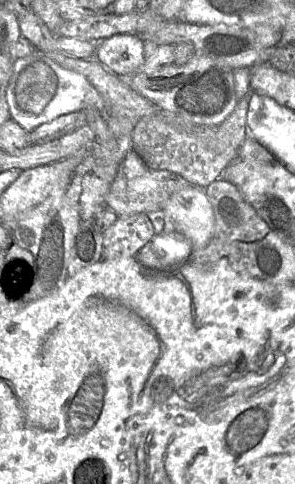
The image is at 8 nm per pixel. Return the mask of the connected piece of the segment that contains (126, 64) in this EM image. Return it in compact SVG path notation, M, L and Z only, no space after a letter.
M115 34L98 42L95 58L110 72L126 77L143 65L144 42L135 34Z

